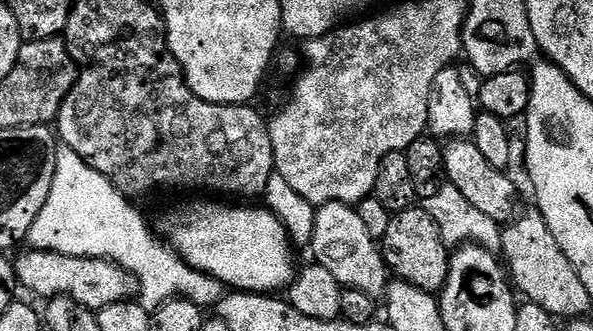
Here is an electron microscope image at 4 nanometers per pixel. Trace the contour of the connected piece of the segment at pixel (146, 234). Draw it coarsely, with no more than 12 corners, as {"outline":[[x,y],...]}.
{"outline":[[57,146],[29,249],[128,266],[147,310],[202,311],[227,289],[132,213],[134,202]]}

